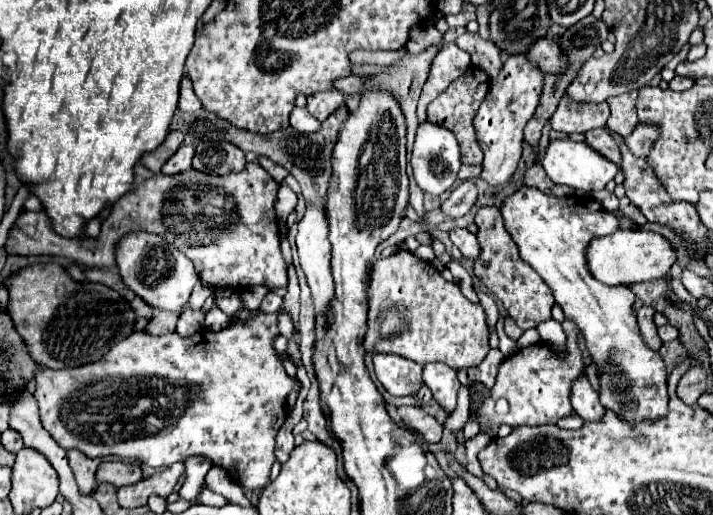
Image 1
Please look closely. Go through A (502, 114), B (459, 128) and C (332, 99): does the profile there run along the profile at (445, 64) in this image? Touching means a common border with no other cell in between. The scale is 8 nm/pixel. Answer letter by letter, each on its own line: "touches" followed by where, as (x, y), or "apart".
A: apart
B: touches (445, 90)
C: apart

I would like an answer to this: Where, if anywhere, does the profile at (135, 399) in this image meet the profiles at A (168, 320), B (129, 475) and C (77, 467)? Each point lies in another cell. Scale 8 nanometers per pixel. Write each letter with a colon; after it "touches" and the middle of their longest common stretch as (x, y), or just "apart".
A: touches (158, 336)
B: touches (128, 461)
C: touches (84, 453)

